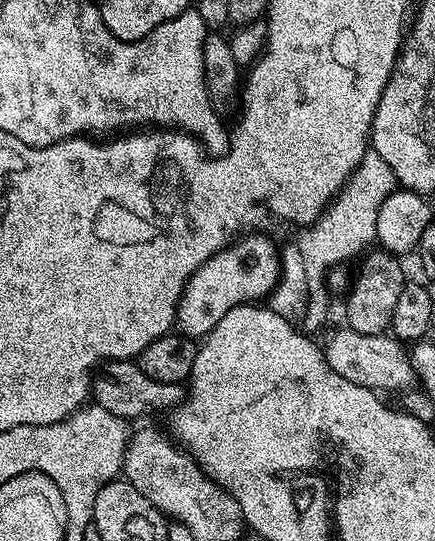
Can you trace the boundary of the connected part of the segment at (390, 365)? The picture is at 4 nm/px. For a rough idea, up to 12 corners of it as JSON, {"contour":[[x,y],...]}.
{"contour":[[332,332],[326,364],[356,386],[401,393],[417,377],[389,334]]}

